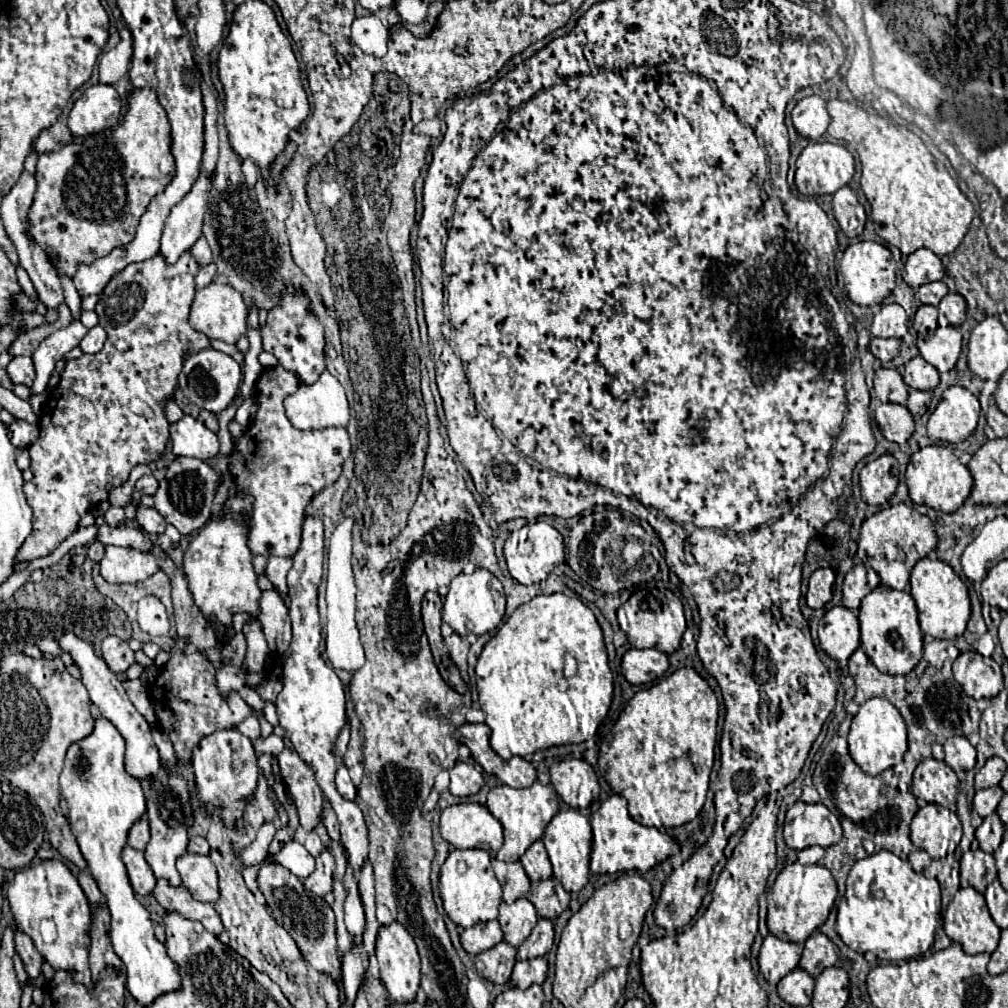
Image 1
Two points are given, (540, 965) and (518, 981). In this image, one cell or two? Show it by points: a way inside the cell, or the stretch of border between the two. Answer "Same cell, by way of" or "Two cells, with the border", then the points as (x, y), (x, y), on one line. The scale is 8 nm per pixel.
Same cell, by way of (532, 976)

